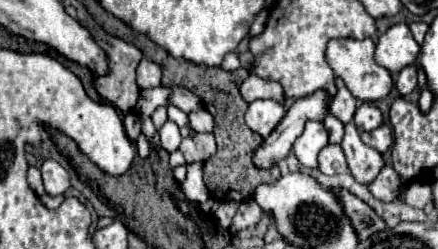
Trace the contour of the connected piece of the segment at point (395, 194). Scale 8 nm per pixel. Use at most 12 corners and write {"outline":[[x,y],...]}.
{"outline":[[382,167],[370,193],[380,201],[404,199],[406,185],[392,167]]}

